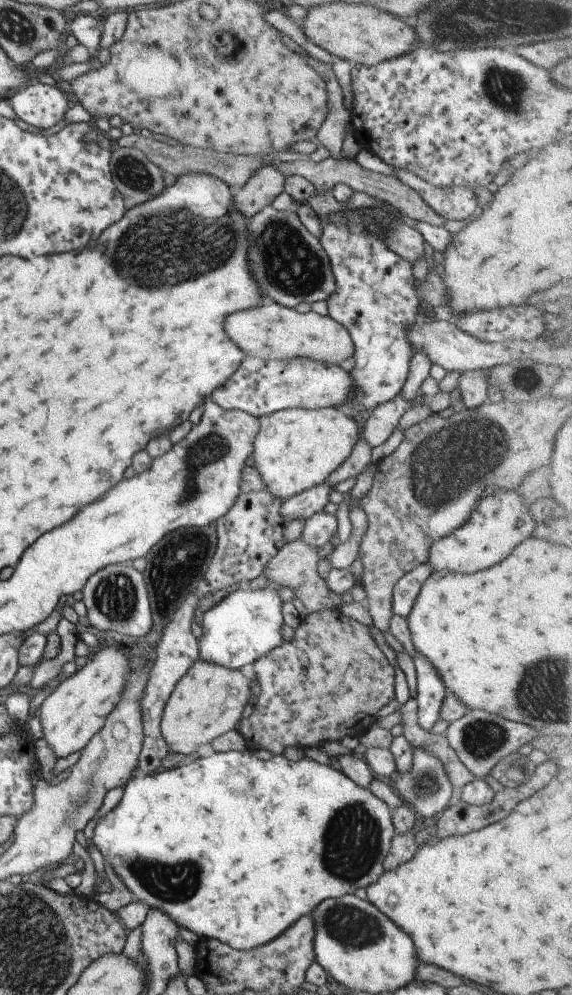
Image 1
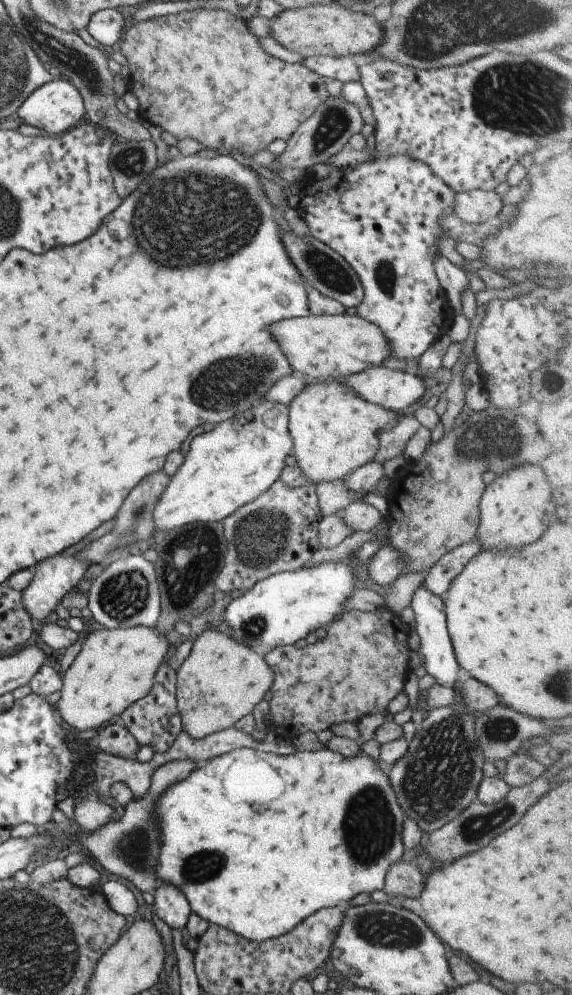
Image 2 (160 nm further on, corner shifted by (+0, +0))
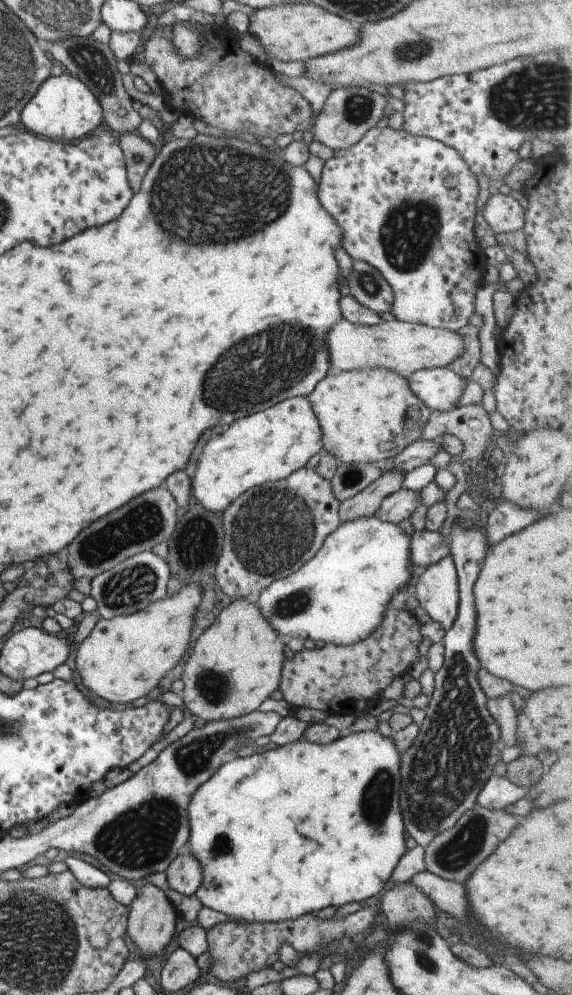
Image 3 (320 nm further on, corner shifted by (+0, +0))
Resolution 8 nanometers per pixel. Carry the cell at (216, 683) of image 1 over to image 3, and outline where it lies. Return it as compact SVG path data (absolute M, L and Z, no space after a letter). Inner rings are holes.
M235 599L235 602L231 602L219 612L215 622L197 638L191 654L187 656L180 677L183 682L181 698L187 712L195 715L199 723L206 723L230 719L254 711L263 700L269 698L271 692L278 688L280 672L285 660L283 648L285 642L270 627L258 606L246 599Z

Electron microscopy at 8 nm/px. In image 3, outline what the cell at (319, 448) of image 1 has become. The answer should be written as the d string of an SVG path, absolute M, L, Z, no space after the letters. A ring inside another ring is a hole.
M361 367L325 375L307 396L322 432L322 452L333 455L336 464L383 462L399 454L408 444L420 437L432 409L413 394L404 376L383 367Z

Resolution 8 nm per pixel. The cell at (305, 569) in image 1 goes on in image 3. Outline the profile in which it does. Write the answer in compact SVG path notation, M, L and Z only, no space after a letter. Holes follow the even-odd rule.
M389 469L386 473L381 473L379 478L370 482L355 496L342 500L338 508L340 522L350 521L365 515L375 515L381 501L401 488L404 474L403 471Z

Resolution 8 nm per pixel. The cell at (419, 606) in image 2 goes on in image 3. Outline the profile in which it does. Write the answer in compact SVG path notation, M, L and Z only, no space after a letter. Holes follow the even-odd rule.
M450 554L427 566L415 583L414 597L419 607L446 632L456 617L458 607L458 580Z

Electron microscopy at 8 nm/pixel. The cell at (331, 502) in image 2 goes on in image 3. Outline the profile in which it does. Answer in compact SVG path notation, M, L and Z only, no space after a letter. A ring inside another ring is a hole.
M381 462L339 464L330 485L337 500L345 500L355 496L370 482L381 476Z

